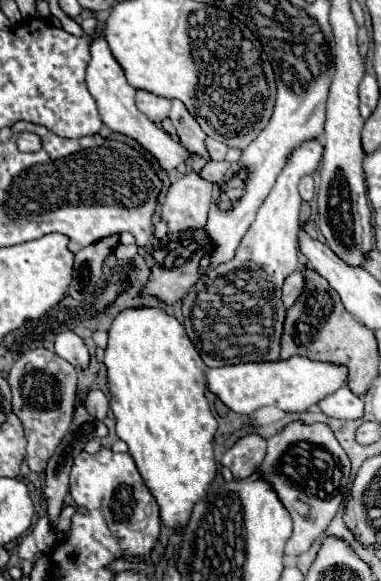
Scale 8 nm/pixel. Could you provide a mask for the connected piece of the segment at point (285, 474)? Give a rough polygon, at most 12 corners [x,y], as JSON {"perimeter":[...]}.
{"perimeter":[[289,423],[261,473],[305,553],[349,495],[351,463],[323,423]]}

